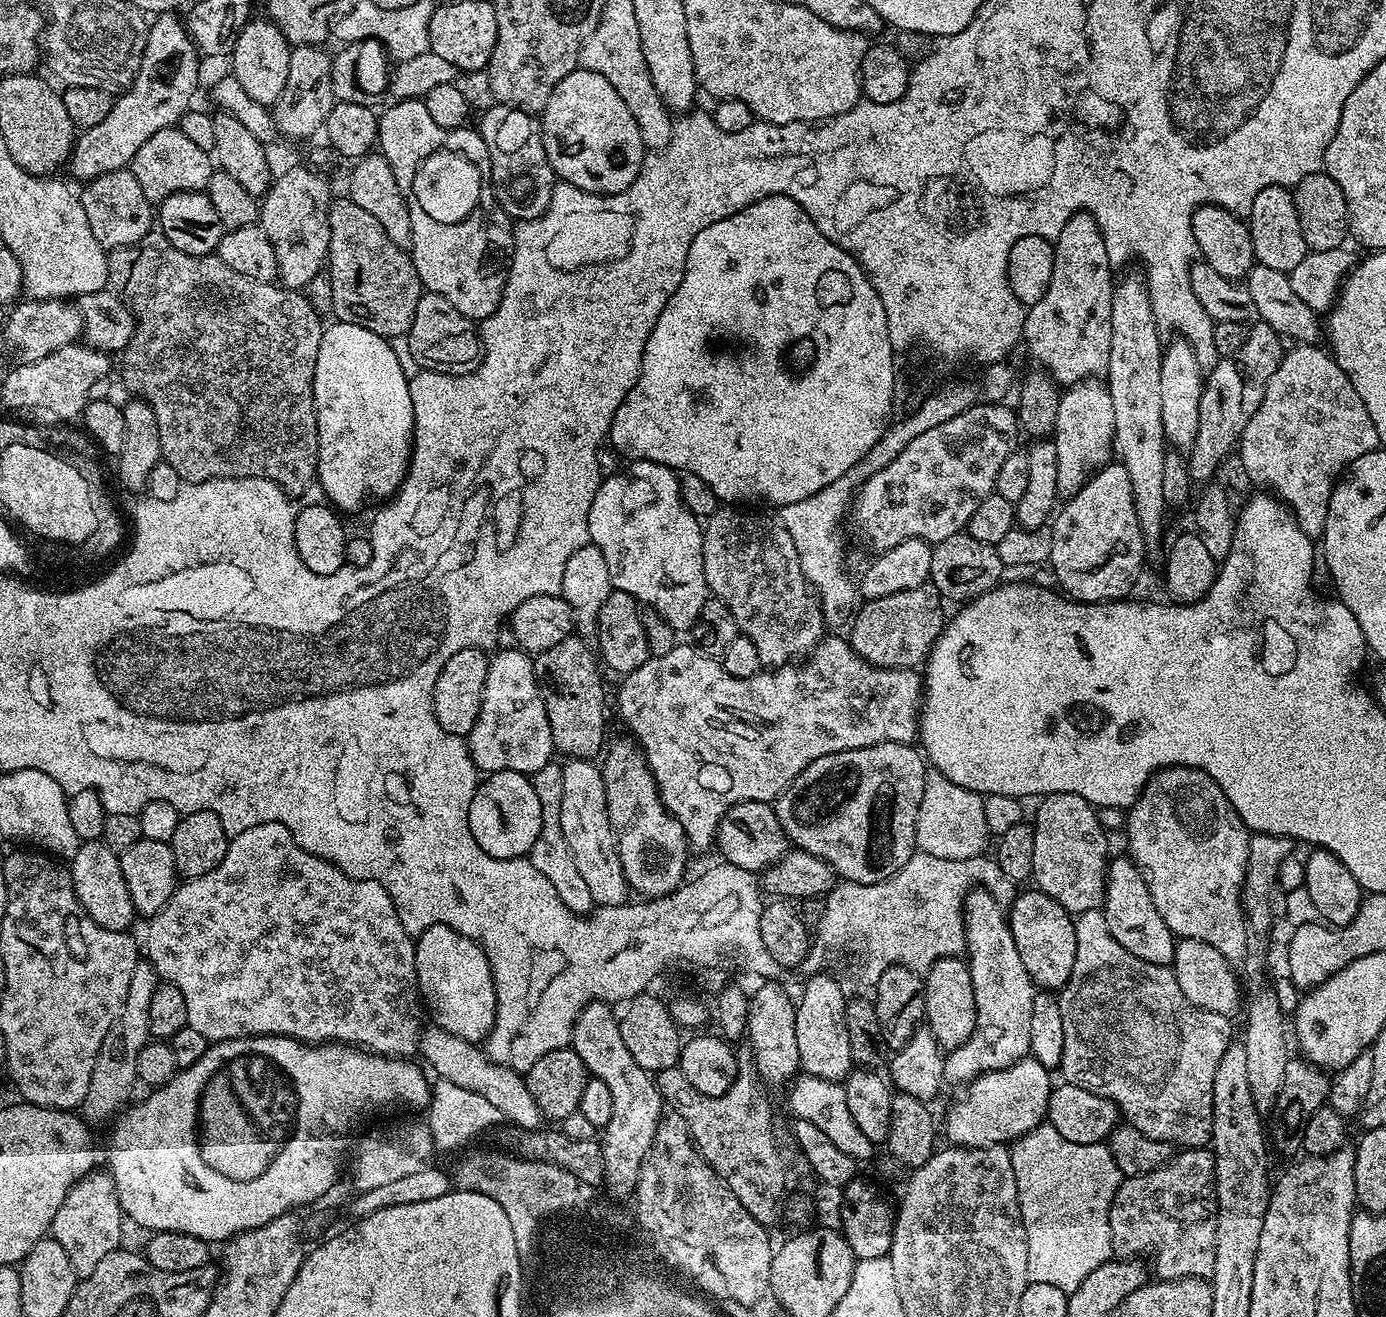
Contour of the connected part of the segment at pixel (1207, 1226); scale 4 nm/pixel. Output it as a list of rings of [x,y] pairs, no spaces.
[[[1207,1147],[1186,1148],[1146,1174],[1121,1179],[1114,1202],[1110,1202],[1110,1234],[1113,1257],[1143,1254],[1161,1280],[1211,1277],[1216,1237],[1216,1157]]]

